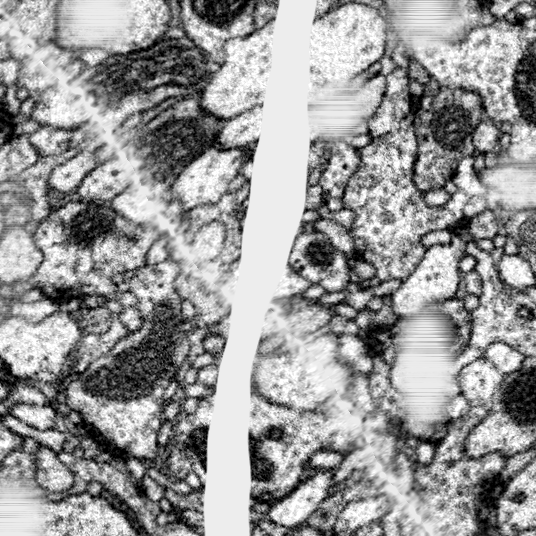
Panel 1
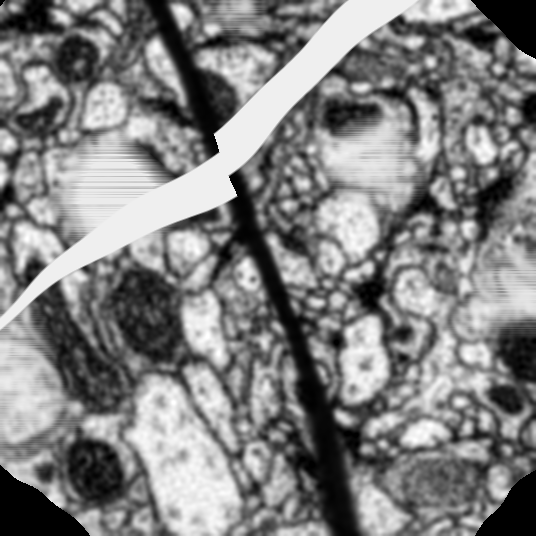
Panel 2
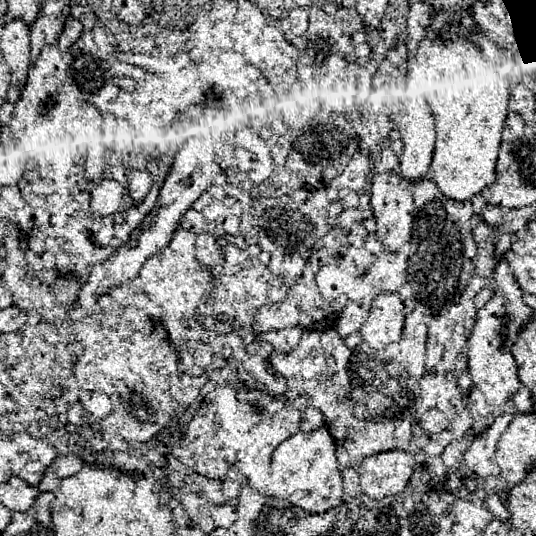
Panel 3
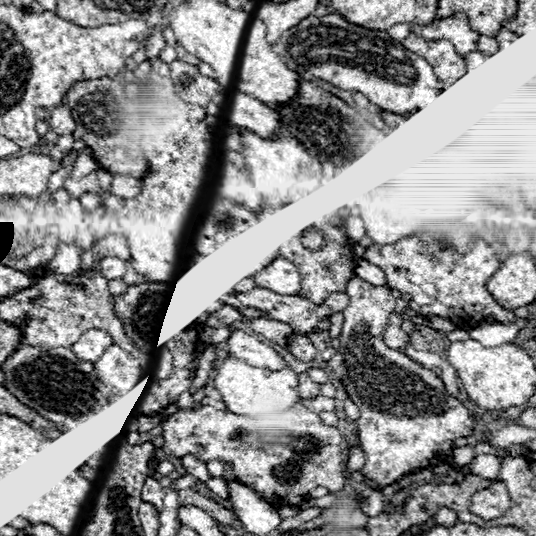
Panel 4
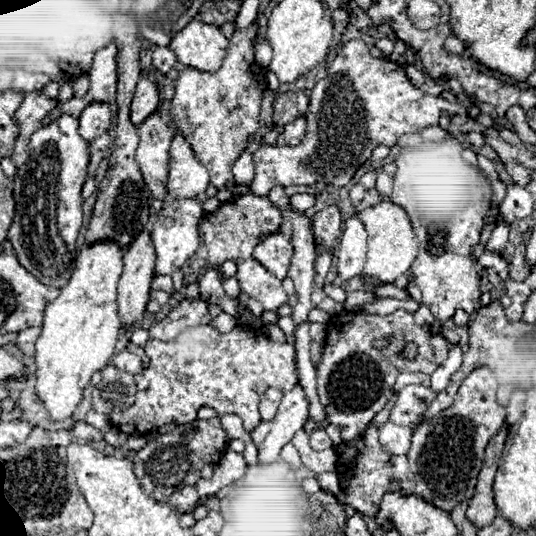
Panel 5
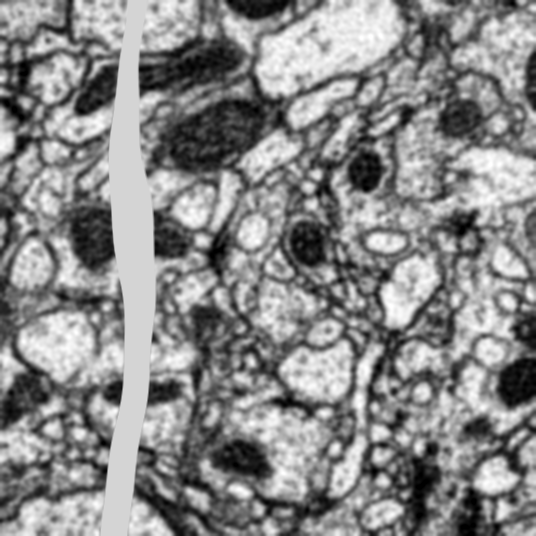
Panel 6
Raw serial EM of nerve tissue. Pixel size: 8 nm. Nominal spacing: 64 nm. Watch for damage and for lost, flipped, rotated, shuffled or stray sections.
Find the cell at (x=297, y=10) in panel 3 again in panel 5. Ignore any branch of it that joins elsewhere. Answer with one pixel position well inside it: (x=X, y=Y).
(x=185, y=498)

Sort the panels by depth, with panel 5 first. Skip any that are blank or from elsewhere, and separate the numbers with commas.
5, 4, 1, 2, 6, 3

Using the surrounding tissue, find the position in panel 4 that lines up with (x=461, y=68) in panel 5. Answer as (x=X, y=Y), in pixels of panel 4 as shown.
(x=419, y=522)

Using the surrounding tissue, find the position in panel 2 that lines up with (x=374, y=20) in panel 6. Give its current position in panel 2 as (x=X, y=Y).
(x=205, y=518)

